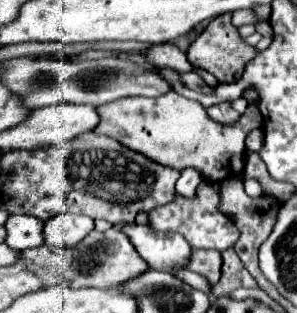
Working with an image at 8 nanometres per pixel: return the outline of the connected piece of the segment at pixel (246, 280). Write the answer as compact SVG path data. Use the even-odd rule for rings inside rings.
M228 248L222 252L222 278L218 284L212 286L212 296L230 296L232 290L236 288L256 288L256 280L250 276L250 272L242 266L240 258L236 256L234 248Z

